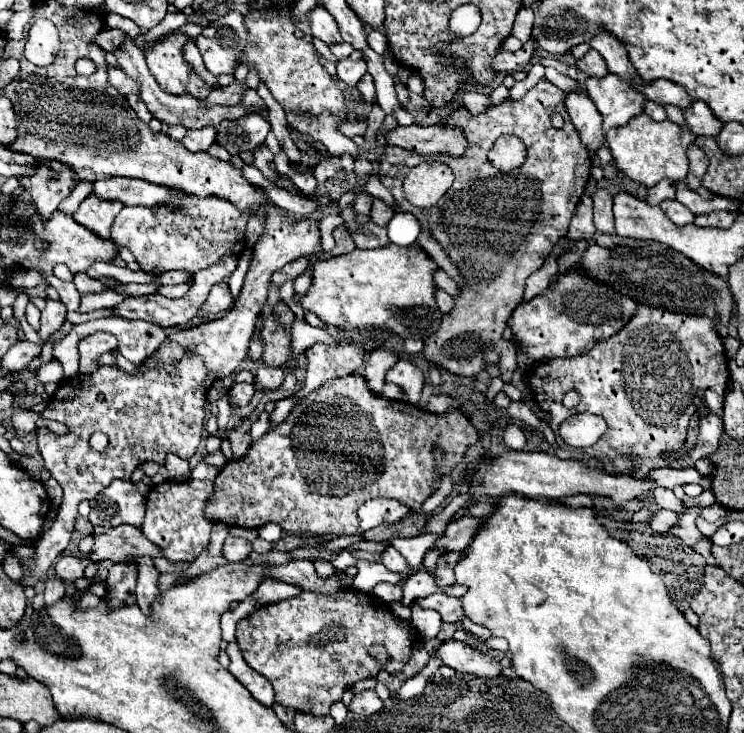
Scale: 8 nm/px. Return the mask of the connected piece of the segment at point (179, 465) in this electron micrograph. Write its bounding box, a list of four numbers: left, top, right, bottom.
[165,455,189,481]

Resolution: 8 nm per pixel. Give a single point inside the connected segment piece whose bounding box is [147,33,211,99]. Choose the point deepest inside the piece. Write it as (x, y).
(165, 60)

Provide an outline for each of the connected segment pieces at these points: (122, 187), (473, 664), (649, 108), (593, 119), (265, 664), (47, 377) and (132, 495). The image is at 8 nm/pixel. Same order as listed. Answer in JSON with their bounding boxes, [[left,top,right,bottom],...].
[[93,177,175,205],[433,639,503,679],[645,101,667,121],[565,93,605,153],[237,589,417,715],[35,359,64,385],[89,481,145,527]]

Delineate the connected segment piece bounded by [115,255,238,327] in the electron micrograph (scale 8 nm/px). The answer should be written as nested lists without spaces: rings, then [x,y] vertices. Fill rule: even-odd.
[[[226,255],[213,265],[213,269],[199,271],[199,279],[195,279],[195,283],[191,285],[191,291],[185,297],[181,297],[181,299],[169,299],[169,297],[163,297],[159,293],[155,293],[155,295],[141,295],[141,297],[127,297],[115,311],[117,311],[119,317],[125,317],[125,319],[145,319],[145,321],[151,321],[151,323],[161,325],[161,327],[185,325],[185,323],[189,323],[197,315],[197,311],[201,309],[203,301],[207,299],[207,293],[211,291],[211,287],[215,283],[223,281],[227,275],[231,275],[231,271],[237,267],[237,261],[237,256]]]

